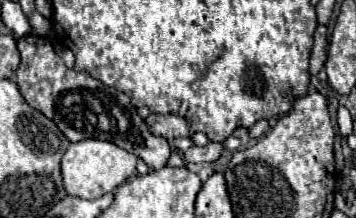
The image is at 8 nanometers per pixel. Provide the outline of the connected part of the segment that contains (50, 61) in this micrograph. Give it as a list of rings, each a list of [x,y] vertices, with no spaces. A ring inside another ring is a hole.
[[[27,35],[17,41],[21,53],[21,65],[17,69],[17,85],[25,101],[39,109],[45,117],[53,119],[69,141],[103,139],[119,145],[125,151],[141,157],[151,171],[167,165],[171,147],[167,139],[149,133],[145,121],[133,109],[129,97],[95,81],[89,73],[65,67],[63,59],[53,51],[53,45],[39,35]]]

